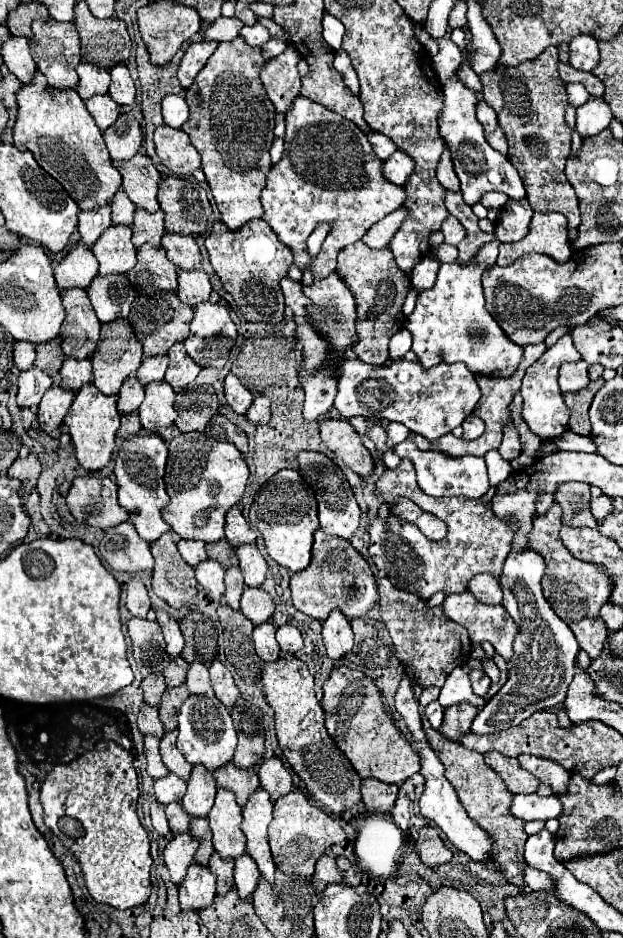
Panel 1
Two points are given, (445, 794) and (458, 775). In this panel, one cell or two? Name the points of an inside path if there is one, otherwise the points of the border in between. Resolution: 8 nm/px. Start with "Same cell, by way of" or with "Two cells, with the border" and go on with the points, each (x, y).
Two cells, with the border (427, 741), (444, 765), (446, 778), (450, 780), (454, 790), (456, 790), (460, 804), (468, 813), (468, 816), (480, 828), (486, 831)

